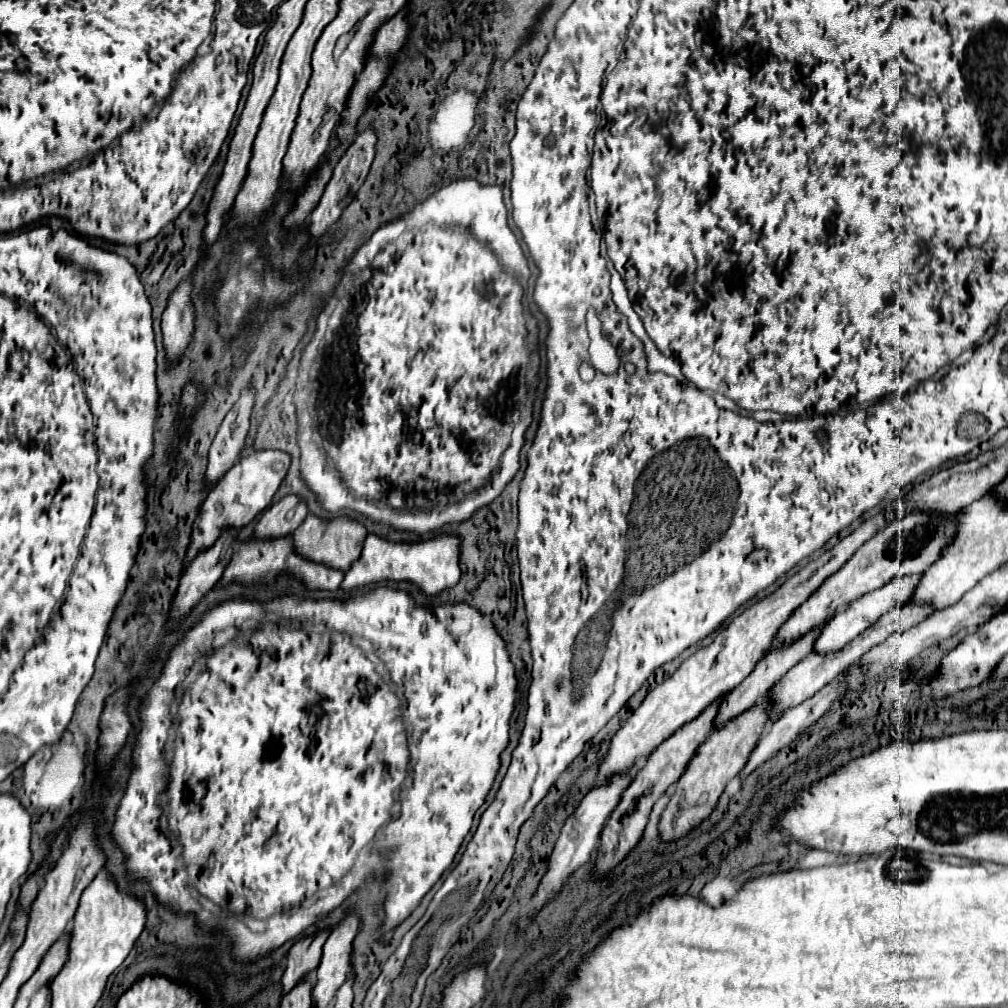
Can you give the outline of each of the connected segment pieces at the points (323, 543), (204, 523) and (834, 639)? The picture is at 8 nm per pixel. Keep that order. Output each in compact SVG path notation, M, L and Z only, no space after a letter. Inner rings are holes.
M312 514L306 516L302 526L292 532L292 546L294 552L306 560L314 560L316 564L324 564L334 570L346 572L352 562L360 556L362 544L366 540L366 528L350 518L334 518L334 520L320 520Z
M260 450L260 452L252 452L248 458L240 458L234 464L234 470L230 470L230 474L224 474L220 478L220 482L210 490L208 498L200 506L200 512L192 526L192 536L190 536L192 540L186 550L184 568L190 564L190 558L198 554L198 550L206 550L206 546L212 546L218 540L222 528L234 526L236 530L240 530L248 522L252 522L260 512L264 512L272 502L274 492L282 484L288 466L290 466L290 456L280 450Z
M922 574L898 576L898 578L890 580L888 584L884 584L882 588L872 590L872 592L864 594L862 598L850 602L846 608L838 610L838 612L828 620L828 624L824 626L824 632L820 634L820 638L818 638L816 644L814 644L814 650L816 650L818 654L826 654L826 652L832 652L832 650L840 650L842 646L846 646L848 642L852 642L852 640L854 640L856 636L860 636L868 626L872 626L882 614L886 614L886 612L890 612L890 610L894 610L894 608L906 604L906 602L912 598L914 586L918 586L920 578L922 578Z

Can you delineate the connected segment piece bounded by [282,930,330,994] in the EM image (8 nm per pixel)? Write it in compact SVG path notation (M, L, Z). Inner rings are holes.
M320 930L312 936L304 936L298 942L294 942L294 946L288 952L288 966L282 976L282 994L288 994L300 982L300 978L308 976L318 966L322 956L322 944L326 942L328 934L330 930Z

